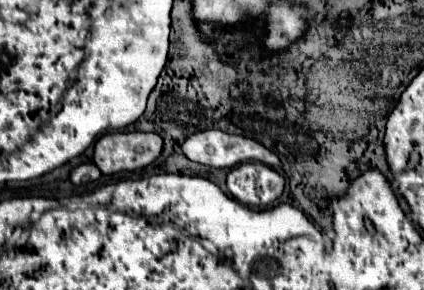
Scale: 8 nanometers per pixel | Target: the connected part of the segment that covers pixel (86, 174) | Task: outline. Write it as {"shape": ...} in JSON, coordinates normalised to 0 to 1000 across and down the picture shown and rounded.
{"shape":[[[186,566],[186,572],[167,593],[163,621],[167,621],[172,634],[205,634],[205,628],[229,621],[233,607],[238,607],[238,593],[233,593],[233,579],[229,579],[224,566]]]}

